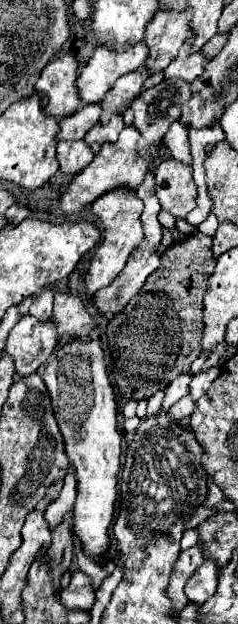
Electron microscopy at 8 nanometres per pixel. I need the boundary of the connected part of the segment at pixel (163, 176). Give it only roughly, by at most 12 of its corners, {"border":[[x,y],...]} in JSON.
{"border":[[176,159],[156,167],[164,211],[184,219],[196,205],[192,167]]}

